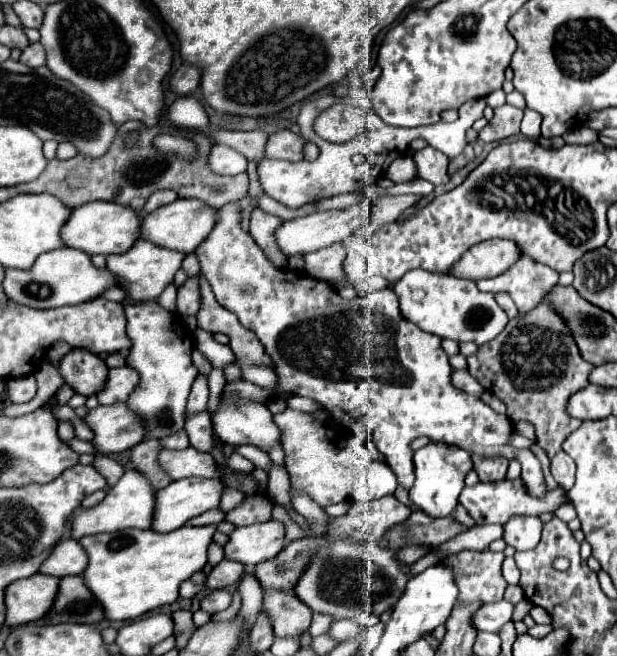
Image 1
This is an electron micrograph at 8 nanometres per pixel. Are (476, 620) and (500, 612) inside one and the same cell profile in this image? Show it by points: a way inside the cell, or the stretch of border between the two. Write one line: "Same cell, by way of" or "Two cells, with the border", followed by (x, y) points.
Same cell, by way of (488, 610)

